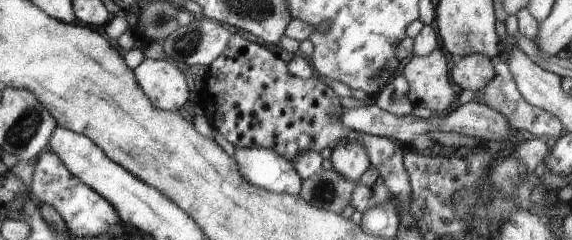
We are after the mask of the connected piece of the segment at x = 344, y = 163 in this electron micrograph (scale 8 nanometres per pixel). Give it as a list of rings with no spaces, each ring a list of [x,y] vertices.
[[[342,140],[336,144],[331,149],[330,159],[333,168],[350,178],[355,185],[358,185],[359,177],[371,166],[366,148],[358,140]]]

